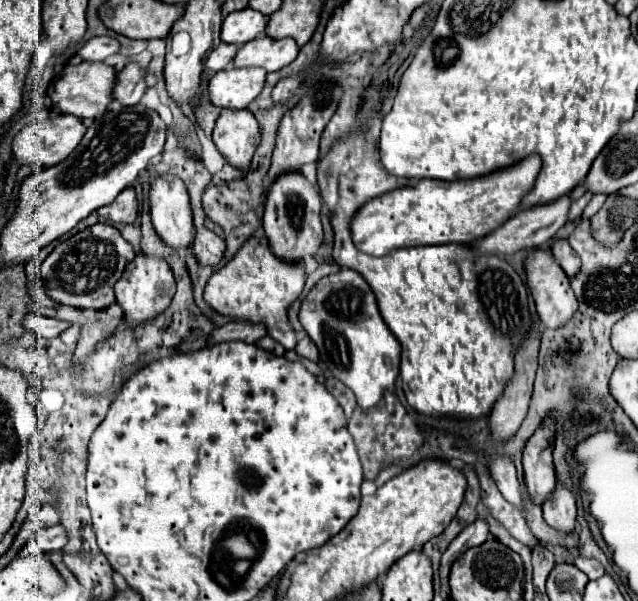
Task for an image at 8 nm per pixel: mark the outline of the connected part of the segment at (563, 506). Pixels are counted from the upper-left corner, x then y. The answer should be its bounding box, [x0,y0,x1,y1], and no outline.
[544,484,576,534]

